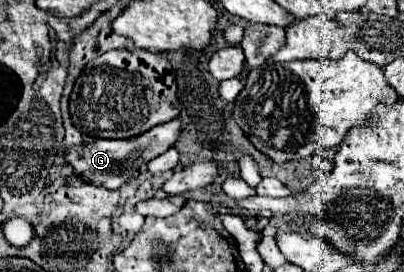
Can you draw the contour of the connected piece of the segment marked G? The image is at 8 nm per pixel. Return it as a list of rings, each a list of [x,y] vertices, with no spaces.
[[[170,120],[170,122],[164,122],[160,126],[146,130],[146,134],[138,134],[138,138],[128,138],[128,140],[94,140],[94,138],[88,138],[84,142],[84,146],[76,146],[76,148],[66,150],[64,160],[72,166],[74,174],[78,178],[82,178],[84,182],[90,182],[98,188],[116,190],[122,184],[126,184],[130,178],[138,176],[140,168],[146,166],[152,158],[160,156],[170,146],[174,146],[178,136],[180,136],[180,120]]]

